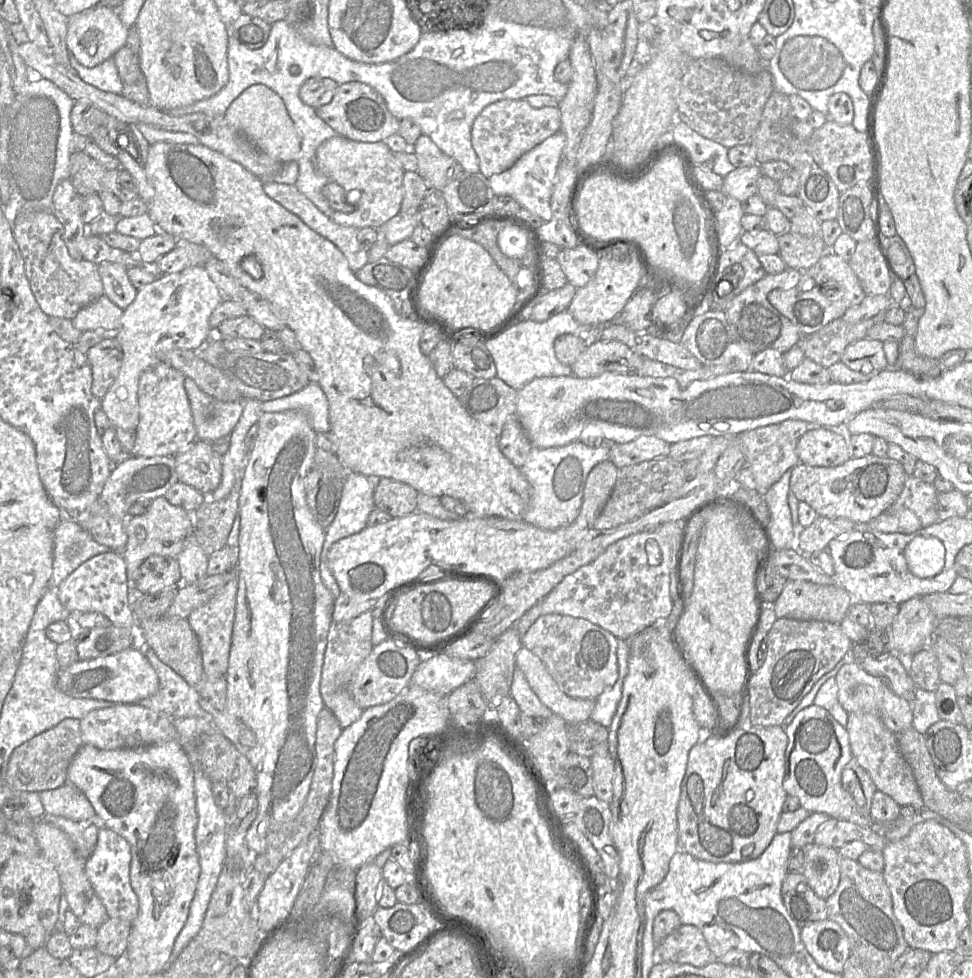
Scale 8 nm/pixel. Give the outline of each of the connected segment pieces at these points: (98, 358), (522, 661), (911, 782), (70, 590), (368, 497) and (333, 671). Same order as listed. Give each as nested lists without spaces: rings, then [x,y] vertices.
[[[113,335],[108,336],[86,353],[92,370],[92,394],[102,399],[119,374],[123,353]]]
[[[521,647],[515,660],[531,689],[553,714],[560,716],[567,725],[590,719],[596,699],[576,699],[566,695],[547,671],[545,665],[527,648]]]
[[[852,712],[846,725],[853,757],[864,768],[876,788],[892,797],[900,806],[924,807],[913,771],[902,755],[896,734],[889,730],[875,712]]]
[[[106,552],[106,553],[100,553],[91,559],[87,560],[83,564],[81,564],[74,572],[69,574],[55,589],[56,594],[58,595],[58,598],[61,602],[61,604],[69,611],[79,611],[79,612],[97,612],[105,617],[107,617],[110,622],[116,626],[125,627],[125,628],[137,628],[137,633],[139,631],[139,626],[136,620],[136,617],[133,613],[133,611],[130,608],[130,596],[129,596],[129,590],[127,585],[127,576],[126,576],[126,562],[123,557],[123,555],[119,552]]]
[[[348,472],[344,480],[344,487],[340,498],[339,506],[334,520],[326,529],[324,545],[320,555],[320,574],[323,584],[336,599],[341,591],[328,566],[327,555],[334,543],[337,541],[360,532],[367,527],[367,518],[374,510],[374,488],[380,478],[375,476],[365,476],[355,472]]]
[[[366,611],[346,622],[337,623],[332,621],[328,632],[320,692],[324,706],[333,712],[342,729],[357,721],[364,711],[356,704],[351,695],[351,679],[359,665],[374,647],[371,641],[373,619],[372,612]]]

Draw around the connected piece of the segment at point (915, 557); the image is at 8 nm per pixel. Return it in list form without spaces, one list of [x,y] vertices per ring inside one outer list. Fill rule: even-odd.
[[[916,537],[908,543],[904,556],[909,570],[920,578],[939,574],[945,564],[945,548],[936,537]]]

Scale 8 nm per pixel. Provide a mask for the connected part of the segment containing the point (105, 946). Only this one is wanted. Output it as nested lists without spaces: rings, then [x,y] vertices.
[[[107,918],[98,928],[95,948],[103,954],[120,958],[125,954],[132,923],[119,918]]]

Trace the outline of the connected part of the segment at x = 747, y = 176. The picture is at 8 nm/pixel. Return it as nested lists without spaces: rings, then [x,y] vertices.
[[[760,165],[735,168],[723,178],[724,195],[737,199],[741,203],[757,194],[757,181],[761,176]]]

